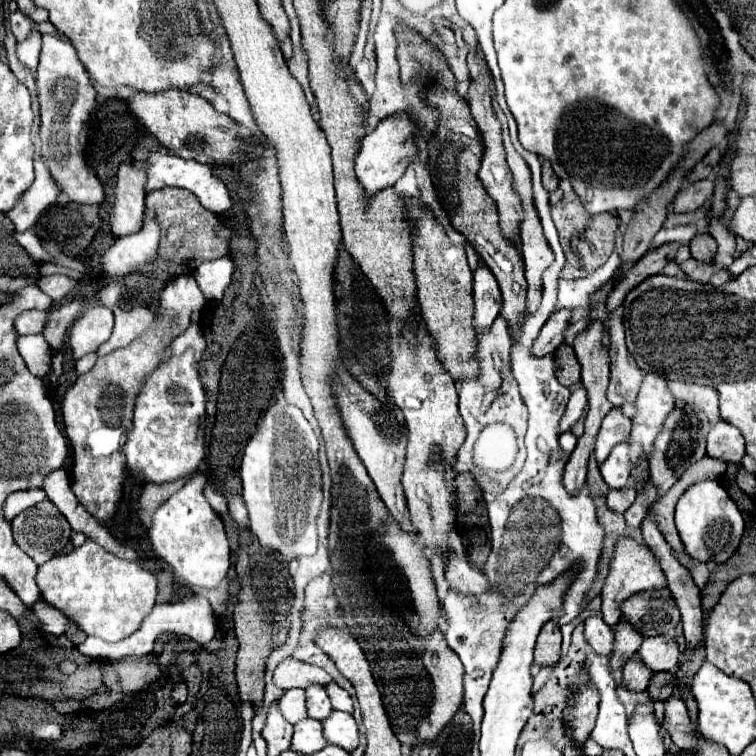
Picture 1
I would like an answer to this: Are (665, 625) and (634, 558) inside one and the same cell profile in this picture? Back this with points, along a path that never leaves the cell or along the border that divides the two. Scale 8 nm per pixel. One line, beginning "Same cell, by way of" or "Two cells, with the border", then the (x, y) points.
Two cells, with the border (622, 621), (621, 604), (625, 600), (641, 592), (668, 588)

